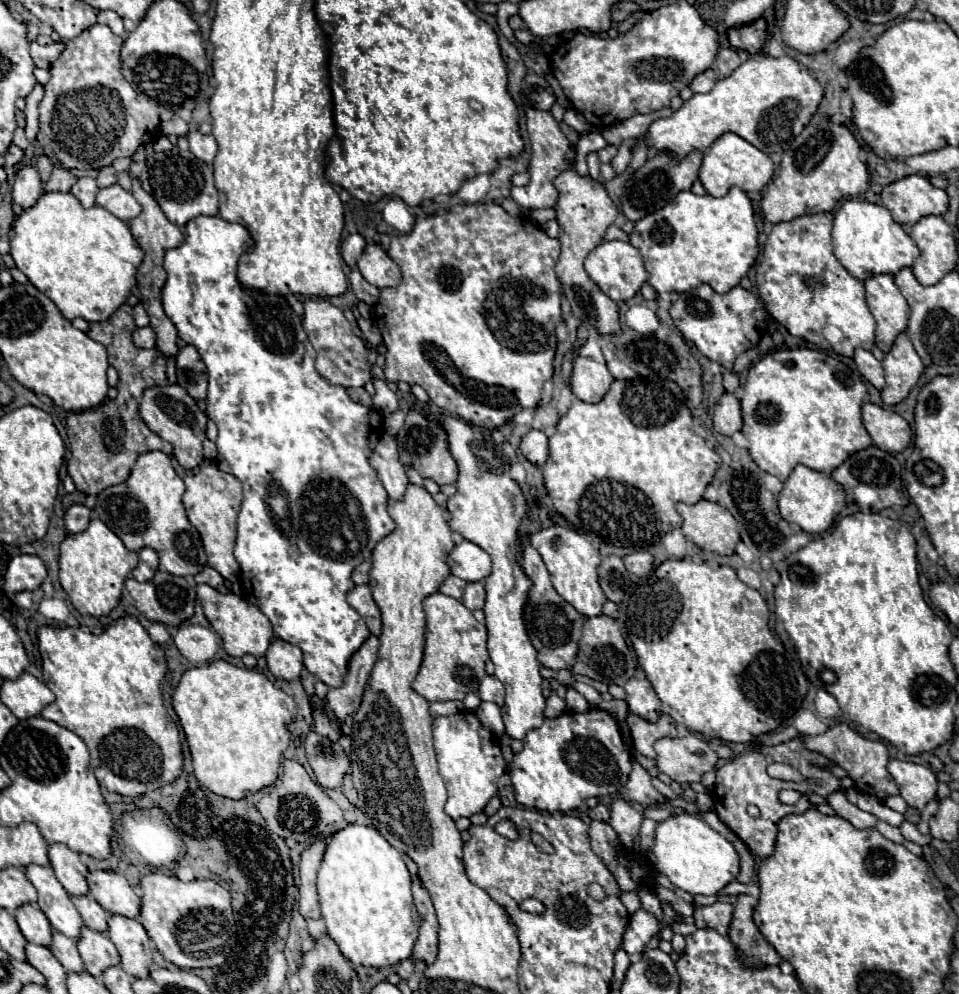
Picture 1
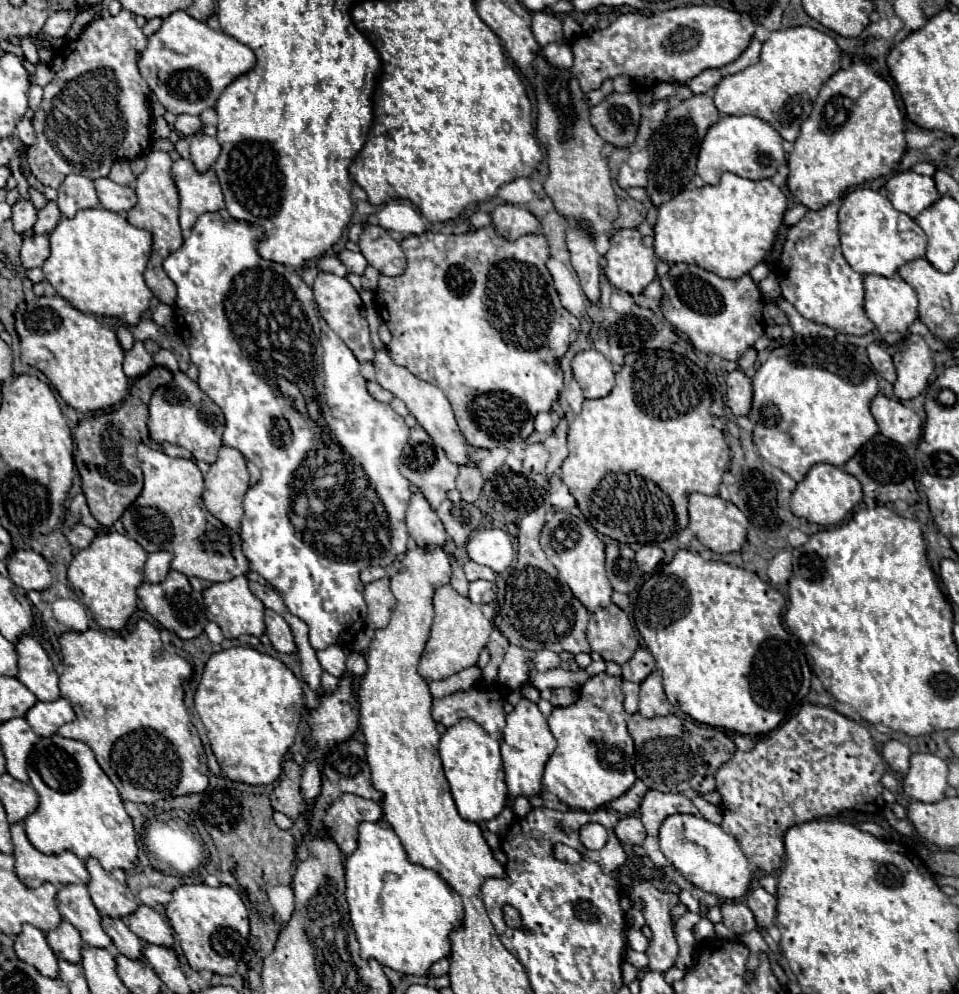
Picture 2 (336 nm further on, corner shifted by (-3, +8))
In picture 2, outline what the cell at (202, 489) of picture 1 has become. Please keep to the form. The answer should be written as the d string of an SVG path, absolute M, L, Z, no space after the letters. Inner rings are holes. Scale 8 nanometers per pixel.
M221 446L217 462L211 464L209 472L205 474L205 490L203 490L203 496L201 496L205 508L217 520L221 520L225 526L235 530L235 528L239 528L239 524L243 520L243 494L247 492L247 488L249 488L249 472L245 468L243 454L235 448Z

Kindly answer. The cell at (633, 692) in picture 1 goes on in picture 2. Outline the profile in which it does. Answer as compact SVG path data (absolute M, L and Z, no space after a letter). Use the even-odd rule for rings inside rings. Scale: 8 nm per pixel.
M639 648L635 656L627 664L623 664L623 680L641 684L655 670L657 666L655 666L655 658L651 656L651 652L647 652L645 648Z

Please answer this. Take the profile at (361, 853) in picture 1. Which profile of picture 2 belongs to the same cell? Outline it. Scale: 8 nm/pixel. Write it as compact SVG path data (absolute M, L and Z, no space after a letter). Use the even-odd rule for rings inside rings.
M363 822L359 824L359 838L357 838L357 848L355 852L345 860L345 898L347 898L347 904L349 904L349 914L351 914L351 924L355 928L355 934L357 934L357 940L359 940L359 946L361 946L361 956L367 960L367 958L375 958L379 964L383 966L389 966L401 974L417 974L417 976L423 976L423 974L429 974L429 966L445 956L449 956L449 950L451 950L451 944L449 944L449 932L453 928L457 928L463 920L463 904L461 904L461 898L449 888L449 884L433 870L425 868L425 866L419 866L419 864L413 864L407 860L407 854L397 838L397 834L393 832L391 826L383 826L379 822Z

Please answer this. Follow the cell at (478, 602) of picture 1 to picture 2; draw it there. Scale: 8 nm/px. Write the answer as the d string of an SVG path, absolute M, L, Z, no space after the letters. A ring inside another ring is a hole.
M475 580L469 584L469 600L475 604L489 604L495 600L495 584L487 580Z

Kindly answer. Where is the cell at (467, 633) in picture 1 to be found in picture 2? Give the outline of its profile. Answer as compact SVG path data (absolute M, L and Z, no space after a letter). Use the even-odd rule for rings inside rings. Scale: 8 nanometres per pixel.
M451 584L441 586L433 596L435 606L435 618L431 626L431 638L427 640L425 652L419 662L419 674L427 682L433 680L445 680L469 666L477 664L477 658L481 650L489 642L489 634L493 630L491 622L483 616L481 606L473 604L469 598L457 594Z

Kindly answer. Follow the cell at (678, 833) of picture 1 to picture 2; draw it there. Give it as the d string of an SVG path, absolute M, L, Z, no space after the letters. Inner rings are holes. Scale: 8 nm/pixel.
M673 814L665 818L659 830L659 846L683 878L705 892L717 894L723 900L739 900L749 888L751 866L739 842L721 826L705 818L697 818L693 814Z

